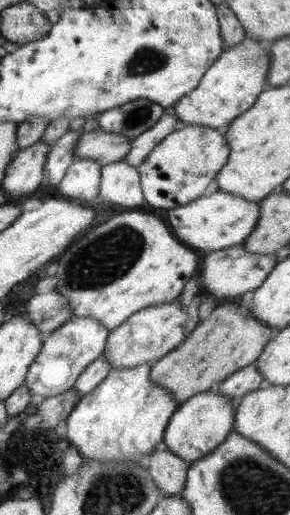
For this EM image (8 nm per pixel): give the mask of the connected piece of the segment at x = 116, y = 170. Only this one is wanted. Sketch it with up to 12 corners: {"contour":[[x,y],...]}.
{"contour":[[103,165],[98,200],[130,210],[144,203],[137,168]]}

